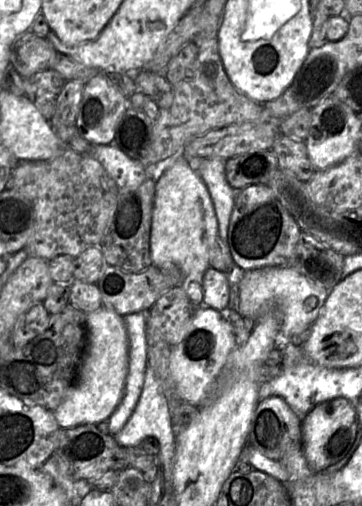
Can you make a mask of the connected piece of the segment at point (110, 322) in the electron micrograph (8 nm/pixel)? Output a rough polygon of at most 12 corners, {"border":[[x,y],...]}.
{"border":[[86,314],[74,383],[53,411],[61,428],[107,421],[129,370],[124,319]]}

